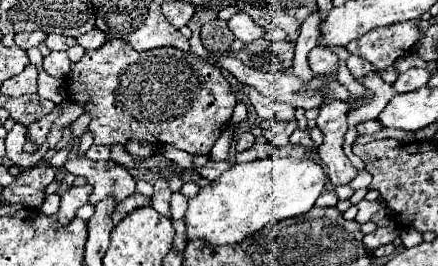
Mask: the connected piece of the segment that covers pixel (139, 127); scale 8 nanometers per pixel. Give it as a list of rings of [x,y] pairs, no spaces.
[[[108,39],[100,49],[86,51],[84,57],[82,57],[82,61],[72,63],[72,71],[66,77],[66,85],[68,85],[68,99],[74,101],[74,103],[78,103],[92,117],[88,131],[94,133],[94,143],[98,143],[98,145],[112,145],[112,143],[122,143],[124,145],[126,141],[146,141],[146,143],[152,143],[152,145],[166,145],[166,143],[170,143],[170,145],[174,145],[174,147],[178,147],[182,151],[188,151],[192,155],[196,155],[196,153],[208,155],[210,149],[212,149],[212,145],[220,137],[224,125],[230,121],[234,105],[236,105],[236,97],[230,91],[228,81],[222,77],[220,69],[216,65],[212,65],[210,61],[206,61],[206,59],[202,59],[202,57],[190,53],[190,51],[180,51],[180,49],[174,49],[174,47],[158,47],[158,49],[140,51],[138,53],[124,39]]]

